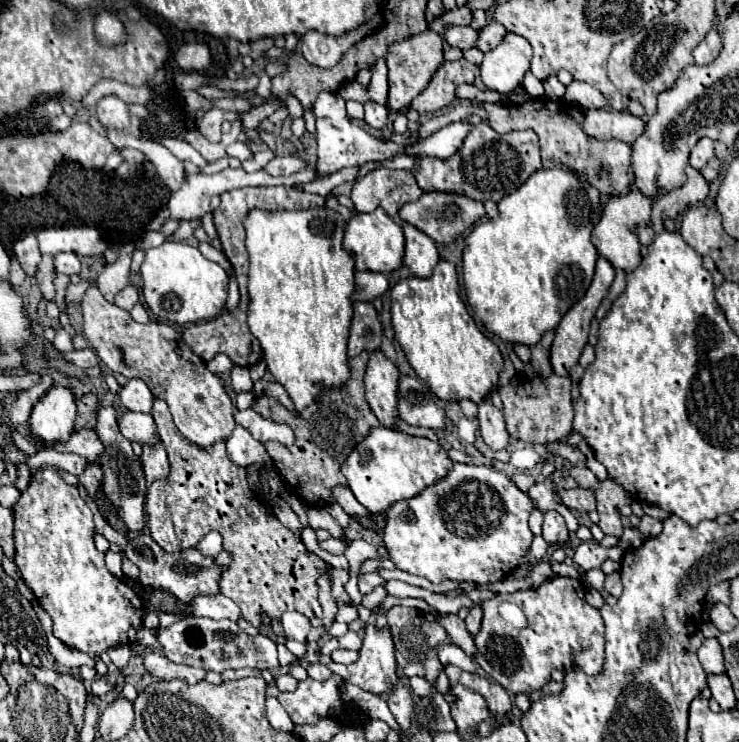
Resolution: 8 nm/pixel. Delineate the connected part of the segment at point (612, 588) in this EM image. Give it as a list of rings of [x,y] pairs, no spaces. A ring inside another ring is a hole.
[[[615,571],[606,576],[604,589],[616,598],[619,598],[621,596],[623,592],[623,586],[618,571]]]

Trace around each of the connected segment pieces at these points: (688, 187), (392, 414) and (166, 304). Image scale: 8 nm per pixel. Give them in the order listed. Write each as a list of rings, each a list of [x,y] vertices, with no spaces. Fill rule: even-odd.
[[[689,165],[685,173],[687,173],[687,181],[681,187],[665,193],[655,203],[653,207],[653,231],[655,233],[663,231],[663,217],[675,219],[681,213],[681,209],[703,203],[705,197],[709,195],[709,181],[705,181],[705,177],[701,177],[697,169]]]
[[[381,351],[371,353],[365,371],[365,399],[381,425],[393,429],[397,419],[397,379],[399,371],[395,363],[387,359]]]
[[[185,241],[163,243],[161,247],[145,249],[141,277],[145,307],[159,321],[169,321],[175,325],[209,321],[215,319],[225,307],[229,285],[225,269],[205,259],[197,247],[191,247]]]

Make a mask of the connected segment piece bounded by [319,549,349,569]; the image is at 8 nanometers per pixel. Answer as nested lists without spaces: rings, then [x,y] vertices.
[[[321,549],[319,557],[321,557],[323,561],[327,561],[327,563],[329,563],[331,567],[341,567],[341,569],[349,569],[349,563],[347,563],[345,555],[333,555],[333,553],[329,553],[329,551],[323,551],[323,549]]]

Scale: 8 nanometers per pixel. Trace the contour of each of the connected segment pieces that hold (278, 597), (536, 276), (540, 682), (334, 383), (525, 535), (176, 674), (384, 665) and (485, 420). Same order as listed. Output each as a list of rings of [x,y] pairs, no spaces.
[[[155,399],[153,403],[153,411],[151,411],[155,423],[157,423],[157,431],[161,437],[161,443],[167,449],[169,455],[169,463],[171,463],[171,473],[167,479],[159,479],[155,481],[149,489],[147,489],[147,505],[145,505],[145,513],[149,515],[147,525],[151,529],[151,537],[169,553],[177,553],[189,547],[195,547],[199,539],[203,539],[205,533],[209,531],[219,531],[223,535],[223,543],[225,543],[225,551],[229,551],[233,555],[233,563],[229,565],[227,573],[223,573],[223,579],[219,581],[221,585],[221,593],[229,599],[233,599],[241,613],[243,619],[249,621],[253,627],[261,627],[269,621],[279,621],[283,611],[299,611],[305,617],[319,617],[321,619],[321,605],[317,599],[317,577],[321,573],[321,569],[325,567],[325,563],[309,553],[303,545],[301,539],[297,539],[289,529],[285,529],[275,515],[259,501],[255,499],[253,491],[247,485],[247,475],[243,467],[237,467],[229,461],[227,451],[225,451],[225,443],[215,443],[213,447],[205,449],[199,447],[191,441],[187,441],[177,427],[173,425],[169,407],[163,399]]]
[[[563,167],[541,169],[541,171],[535,171],[517,191],[513,191],[511,195],[507,195],[507,197],[503,197],[499,201],[499,217],[497,219],[483,221],[483,223],[479,223],[471,231],[471,235],[465,241],[465,249],[463,249],[463,283],[465,283],[465,291],[467,291],[467,301],[469,301],[475,317],[481,321],[487,331],[491,331],[499,339],[509,341],[513,345],[519,343],[519,345],[529,345],[531,347],[531,345],[535,345],[541,339],[541,335],[545,331],[553,331],[559,325],[559,321],[563,319],[563,315],[577,303],[579,297],[585,295],[585,291],[591,285],[593,269],[595,269],[595,261],[597,261],[597,249],[591,243],[591,231],[597,225],[597,221],[601,219],[603,201],[605,199],[599,195],[599,191],[593,189],[593,187],[587,187],[587,185],[579,183],[579,179],[575,177],[573,171],[563,169]]]
[[[553,577],[549,581],[545,581],[541,587],[537,589],[525,589],[525,591],[515,591],[513,593],[513,603],[517,603],[529,621],[527,629],[515,629],[511,625],[503,625],[503,619],[497,611],[499,607],[499,599],[489,599],[485,603],[481,603],[483,607],[483,625],[481,631],[475,635],[475,645],[477,645],[477,655],[475,661],[481,665],[481,669],[493,677],[499,685],[503,685],[509,693],[531,693],[531,691],[539,691],[543,685],[549,683],[551,671],[553,669],[563,669],[565,663],[569,661],[569,653],[579,653],[579,667],[587,673],[587,675],[597,675],[601,673],[601,665],[605,663],[605,625],[603,625],[603,617],[599,613],[599,609],[591,607],[585,601],[585,589],[579,583],[579,579],[569,579],[569,577]]]
[[[301,209],[301,211],[251,211],[245,219],[247,251],[249,251],[249,331],[263,349],[269,373],[289,393],[295,411],[301,413],[311,405],[323,389],[341,387],[349,379],[347,339],[353,317],[351,295],[355,291],[355,265],[343,251],[343,223],[337,211]]]
[[[453,463],[445,479],[427,487],[417,497],[397,501],[389,507],[383,541],[389,551],[389,559],[399,569],[421,575],[431,583],[441,583],[445,579],[467,581],[475,585],[497,583],[527,561],[527,553],[533,541],[533,533],[527,525],[531,509],[533,503],[529,495],[513,485],[505,473],[485,465]]]
[[[147,653],[143,655],[143,663],[145,663],[145,669],[149,673],[153,673],[155,677],[163,679],[163,681],[171,681],[171,679],[183,679],[187,683],[199,683],[205,679],[205,671],[203,669],[193,669],[193,667],[187,667],[187,665],[179,665],[179,663],[173,663],[169,661],[165,655],[161,653]]]
[[[367,625],[365,627],[365,639],[363,639],[363,647],[359,651],[359,661],[353,665],[343,665],[330,661],[327,667],[333,673],[343,677],[345,681],[351,681],[353,685],[359,685],[361,689],[375,693],[375,695],[385,695],[389,691],[393,691],[399,683],[397,677],[397,667],[395,667],[395,649],[393,649],[393,639],[391,639],[391,631],[389,627],[385,627],[383,631],[379,631],[375,625]]]
[[[489,399],[479,405],[477,419],[479,419],[479,427],[481,427],[481,437],[493,451],[499,451],[509,443],[509,433],[505,429],[503,411],[493,407]]]

